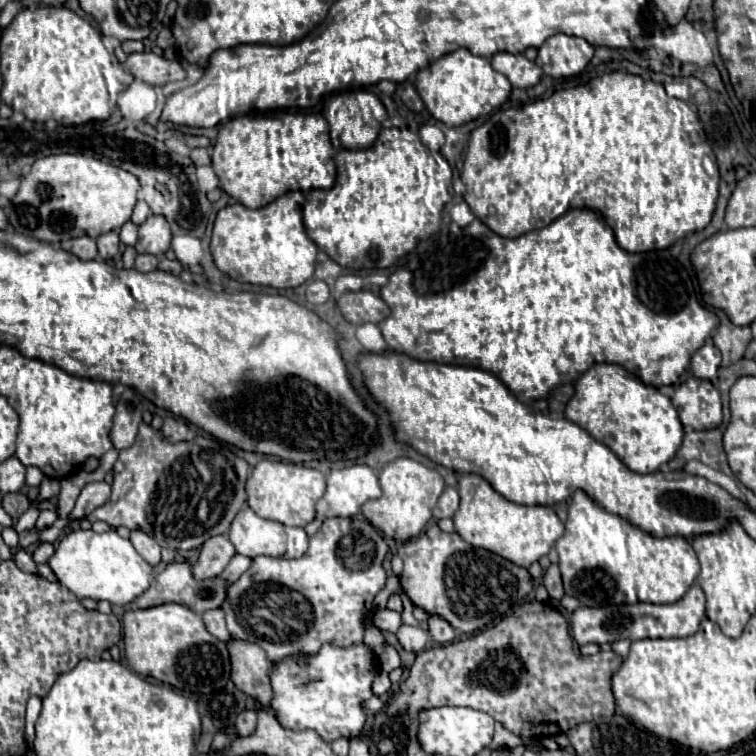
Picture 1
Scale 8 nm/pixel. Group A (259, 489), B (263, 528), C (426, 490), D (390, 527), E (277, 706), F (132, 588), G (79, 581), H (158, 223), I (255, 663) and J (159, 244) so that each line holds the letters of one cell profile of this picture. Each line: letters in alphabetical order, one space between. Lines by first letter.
A
B
C D
E
F G
H J
I

